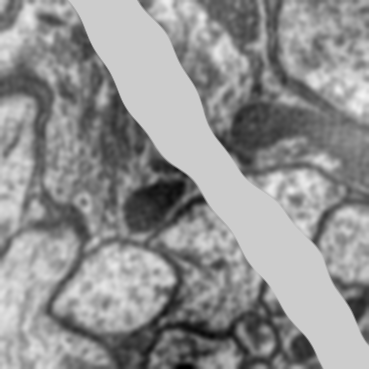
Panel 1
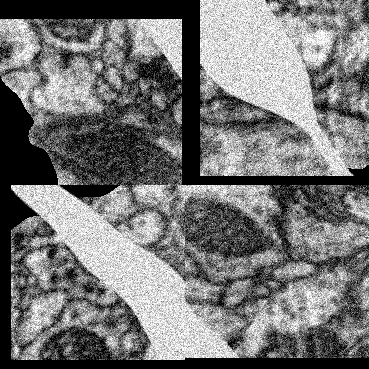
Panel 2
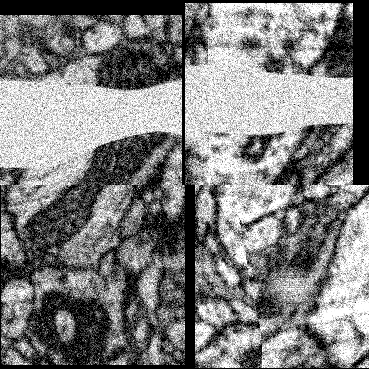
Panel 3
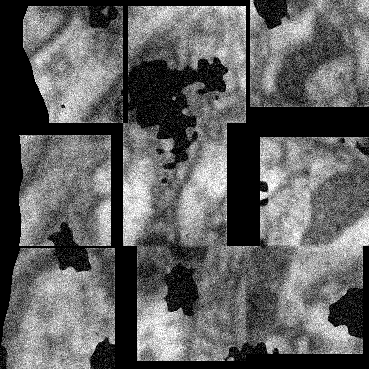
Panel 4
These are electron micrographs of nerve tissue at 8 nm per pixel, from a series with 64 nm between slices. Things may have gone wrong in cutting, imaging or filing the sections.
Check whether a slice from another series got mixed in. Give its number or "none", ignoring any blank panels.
1

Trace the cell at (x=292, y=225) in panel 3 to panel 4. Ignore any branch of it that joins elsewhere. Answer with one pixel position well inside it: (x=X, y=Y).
(x=84, y=202)

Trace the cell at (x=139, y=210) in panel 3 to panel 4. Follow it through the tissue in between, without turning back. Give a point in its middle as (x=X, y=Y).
(x=274, y=209)

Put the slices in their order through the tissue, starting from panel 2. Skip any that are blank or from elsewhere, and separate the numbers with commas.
2, 4, 3

